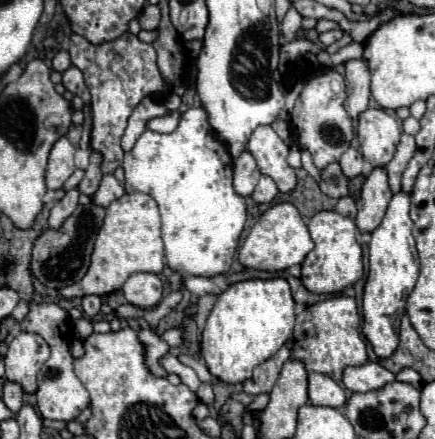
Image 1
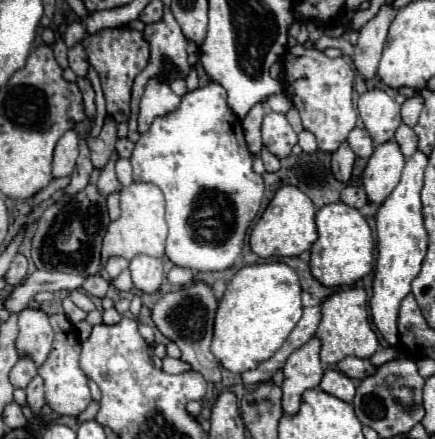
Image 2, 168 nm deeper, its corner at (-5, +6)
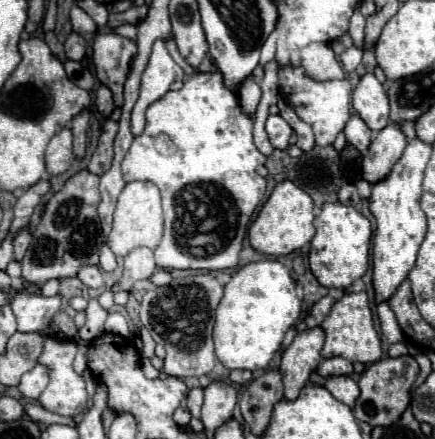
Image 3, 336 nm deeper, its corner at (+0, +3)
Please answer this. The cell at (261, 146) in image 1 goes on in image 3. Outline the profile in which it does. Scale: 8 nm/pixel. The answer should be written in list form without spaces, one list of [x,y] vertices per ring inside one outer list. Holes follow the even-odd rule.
[[[270,115],[266,121],[266,131],[270,137],[270,143],[276,149],[286,149],[288,147],[288,139],[292,135],[292,127],[280,117],[280,115]]]

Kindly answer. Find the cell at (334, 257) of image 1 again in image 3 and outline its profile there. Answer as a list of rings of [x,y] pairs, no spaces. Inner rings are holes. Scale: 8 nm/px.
[[[326,203],[314,219],[316,235],[310,243],[310,269],[324,287],[346,289],[368,271],[372,225],[370,221],[350,205]]]

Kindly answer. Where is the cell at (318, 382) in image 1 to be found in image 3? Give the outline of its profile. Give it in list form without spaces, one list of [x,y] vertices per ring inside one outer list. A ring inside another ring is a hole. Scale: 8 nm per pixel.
[[[328,377],[324,387],[348,407],[352,407],[360,395],[360,387],[354,377]]]

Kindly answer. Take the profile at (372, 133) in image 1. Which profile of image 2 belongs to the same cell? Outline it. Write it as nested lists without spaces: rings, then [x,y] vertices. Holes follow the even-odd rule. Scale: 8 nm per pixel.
[[[367,90],[359,96],[359,116],[375,146],[391,142],[401,124],[399,104],[383,90]]]

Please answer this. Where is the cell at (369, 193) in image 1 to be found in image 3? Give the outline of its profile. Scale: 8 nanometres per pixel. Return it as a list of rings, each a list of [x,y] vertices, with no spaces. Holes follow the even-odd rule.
[[[388,123],[386,129],[374,135],[370,149],[362,161],[364,179],[370,183],[382,181],[392,171],[394,163],[402,157],[406,149],[406,137],[400,129],[400,123]]]

